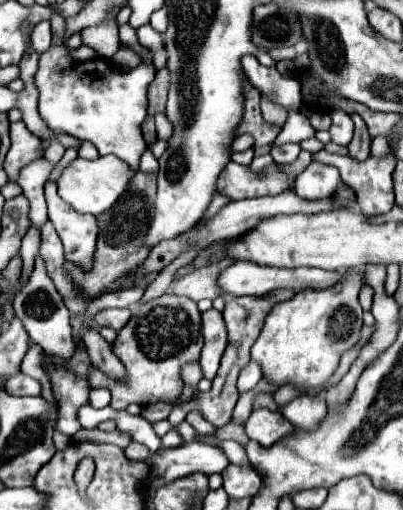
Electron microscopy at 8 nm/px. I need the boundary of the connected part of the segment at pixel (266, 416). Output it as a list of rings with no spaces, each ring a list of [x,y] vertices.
[[[253,409],[251,417],[245,423],[249,439],[259,441],[263,447],[271,447],[275,441],[283,439],[293,431],[293,425],[283,419],[281,413],[271,413],[269,409]]]

